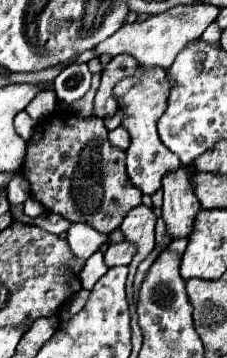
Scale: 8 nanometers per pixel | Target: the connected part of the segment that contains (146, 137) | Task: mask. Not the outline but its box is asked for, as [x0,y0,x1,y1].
[114,66,180,196]

